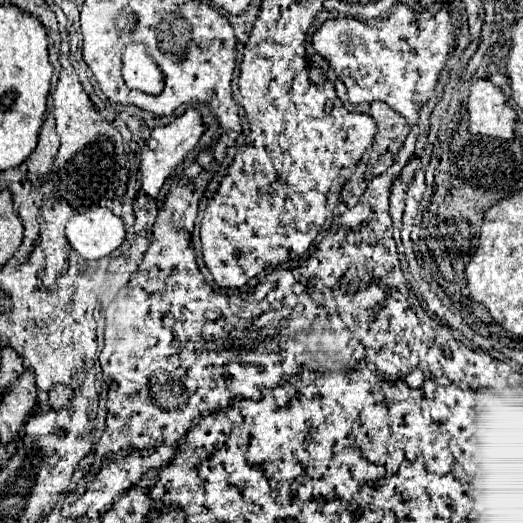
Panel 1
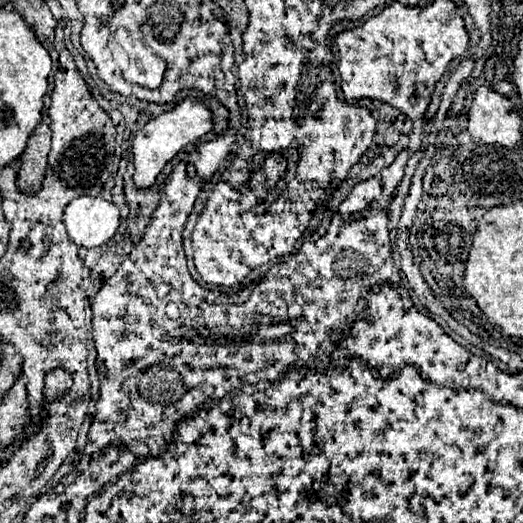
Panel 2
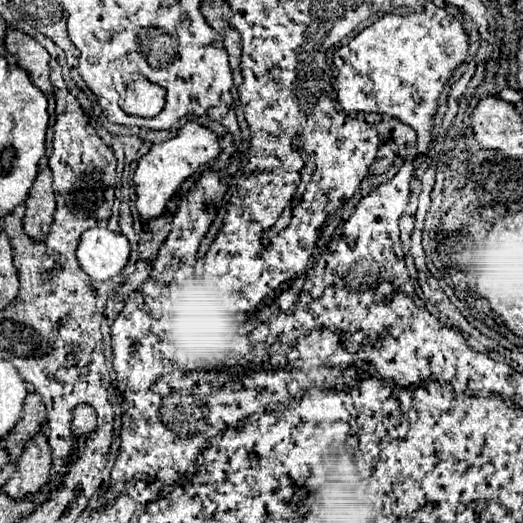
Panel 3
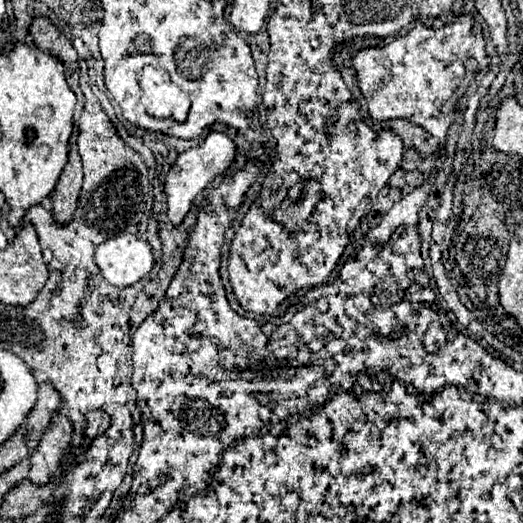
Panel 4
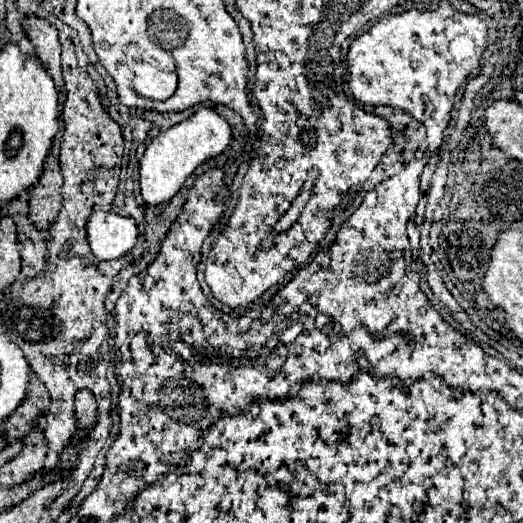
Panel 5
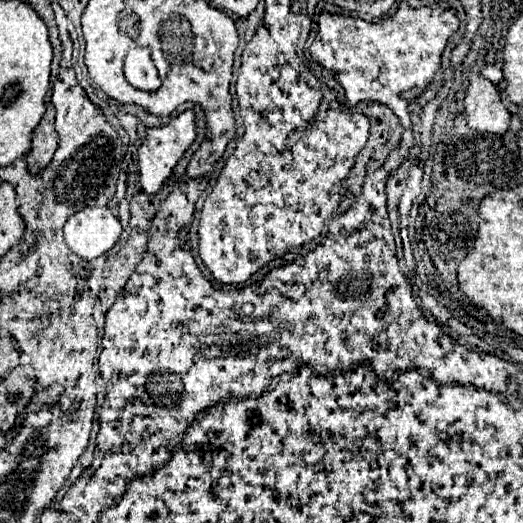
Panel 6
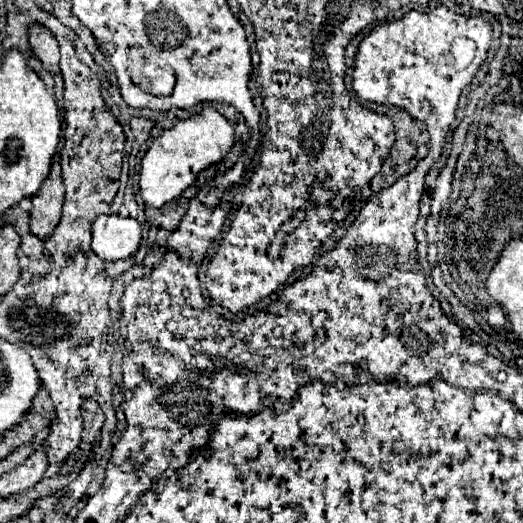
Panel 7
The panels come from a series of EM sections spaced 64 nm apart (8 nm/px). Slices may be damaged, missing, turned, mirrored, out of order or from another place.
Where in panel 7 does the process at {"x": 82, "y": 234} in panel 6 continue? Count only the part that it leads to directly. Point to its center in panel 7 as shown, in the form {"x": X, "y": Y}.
{"x": 115, "y": 237}

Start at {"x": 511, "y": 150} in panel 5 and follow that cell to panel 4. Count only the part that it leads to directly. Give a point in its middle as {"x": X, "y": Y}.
{"x": 519, "y": 131}

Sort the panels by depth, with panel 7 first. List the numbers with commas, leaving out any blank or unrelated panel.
7, 5, 3, 2, 4, 1, 6

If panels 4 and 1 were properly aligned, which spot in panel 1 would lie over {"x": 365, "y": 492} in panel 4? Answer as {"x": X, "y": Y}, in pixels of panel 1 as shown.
{"x": 331, "y": 474}

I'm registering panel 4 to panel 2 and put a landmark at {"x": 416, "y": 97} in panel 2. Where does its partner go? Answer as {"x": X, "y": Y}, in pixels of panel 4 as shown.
{"x": 444, "y": 118}

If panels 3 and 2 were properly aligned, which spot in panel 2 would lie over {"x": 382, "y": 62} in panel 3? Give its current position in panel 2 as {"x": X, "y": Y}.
{"x": 387, "y": 51}

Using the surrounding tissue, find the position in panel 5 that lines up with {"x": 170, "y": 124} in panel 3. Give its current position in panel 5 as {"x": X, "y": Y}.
{"x": 179, "y": 108}

